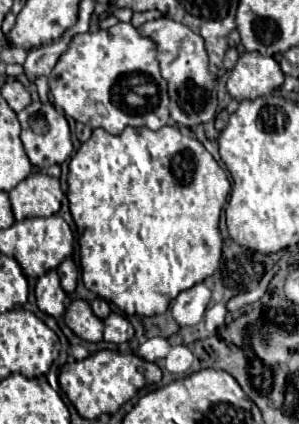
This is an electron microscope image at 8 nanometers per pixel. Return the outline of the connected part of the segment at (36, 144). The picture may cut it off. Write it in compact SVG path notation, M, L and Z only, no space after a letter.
M33 101L29 107L25 107L19 113L19 121L21 121L21 141L23 141L23 147L29 155L31 165L35 165L39 169L47 169L55 163L61 165L73 153L71 131L69 131L67 119L51 103Z

